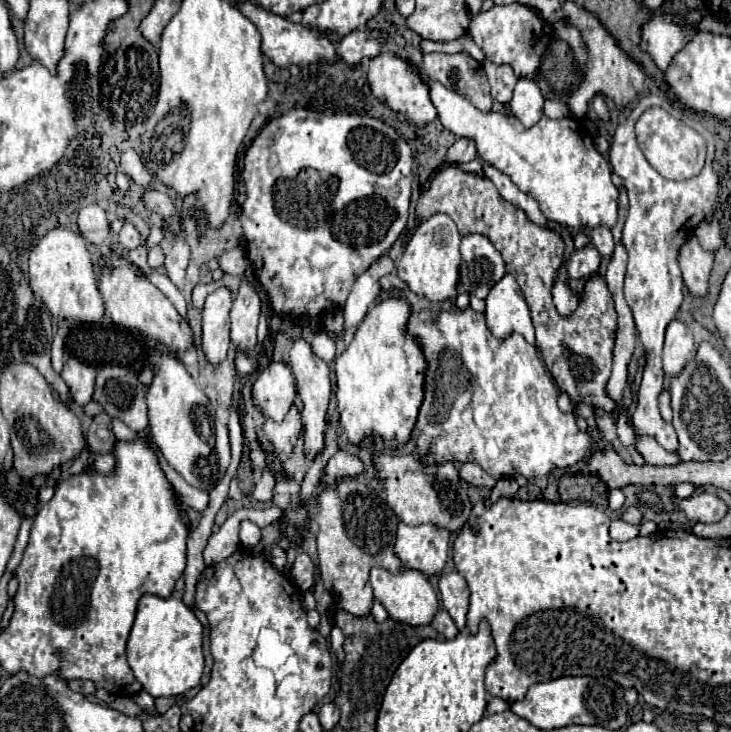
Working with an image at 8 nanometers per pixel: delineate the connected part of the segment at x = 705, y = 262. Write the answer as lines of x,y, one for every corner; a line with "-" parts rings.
693,237
681,247
679,267
685,287
697,299
703,299
708,289
708,281
713,267
713,253
703,251
699,241

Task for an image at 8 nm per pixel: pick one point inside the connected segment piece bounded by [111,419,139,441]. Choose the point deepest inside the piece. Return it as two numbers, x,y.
122,432

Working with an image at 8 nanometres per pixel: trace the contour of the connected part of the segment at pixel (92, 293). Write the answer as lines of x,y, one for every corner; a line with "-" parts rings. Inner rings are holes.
55,227
47,231
33,247
29,253
29,287
31,291
47,305
53,317
63,317
70,322
93,324
99,323
103,319
103,299
97,289
97,279
95,279
95,267
89,257
87,245
81,235
69,231
67,227

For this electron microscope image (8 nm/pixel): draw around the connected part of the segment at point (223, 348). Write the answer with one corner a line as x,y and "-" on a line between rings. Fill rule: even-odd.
221,287
205,299
203,307
203,335
201,349
209,361
209,365
219,367
229,353
229,311
233,299
231,293

